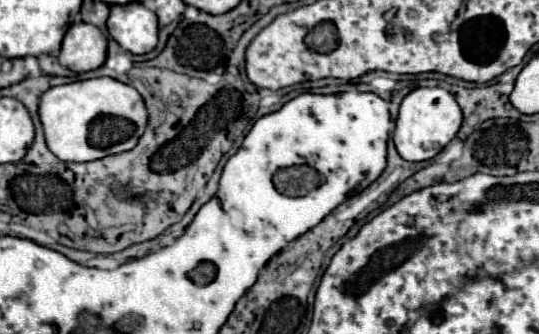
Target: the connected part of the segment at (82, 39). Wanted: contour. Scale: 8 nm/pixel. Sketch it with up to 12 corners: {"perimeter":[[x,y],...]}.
{"perimeter":[[92,24],[68,28],[58,62],[88,72],[106,60],[106,36]]}

